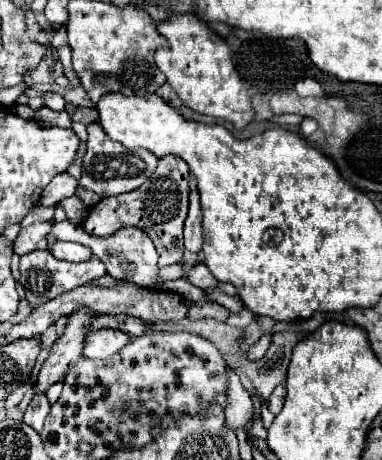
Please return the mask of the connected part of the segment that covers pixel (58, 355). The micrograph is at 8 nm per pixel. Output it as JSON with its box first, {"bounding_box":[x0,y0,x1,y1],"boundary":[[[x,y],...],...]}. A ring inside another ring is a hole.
{"bounding_box":[34,310,94,394],"boundary":[[[78,310],[76,314],[72,314],[72,318],[68,318],[64,336],[54,342],[50,356],[38,372],[38,378],[34,382],[36,394],[44,394],[52,384],[62,382],[68,368],[72,368],[82,356],[82,342],[90,332],[86,326],[92,318],[94,314],[90,314],[90,310]]]}

